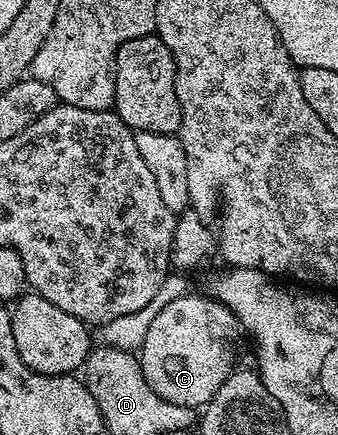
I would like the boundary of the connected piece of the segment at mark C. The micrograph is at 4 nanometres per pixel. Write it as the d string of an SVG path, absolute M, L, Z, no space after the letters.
M187 295L172 299L152 319L152 327L144 335L140 364L148 387L168 403L205 407L236 369L234 336L237 333L240 326L232 311L213 297Z

